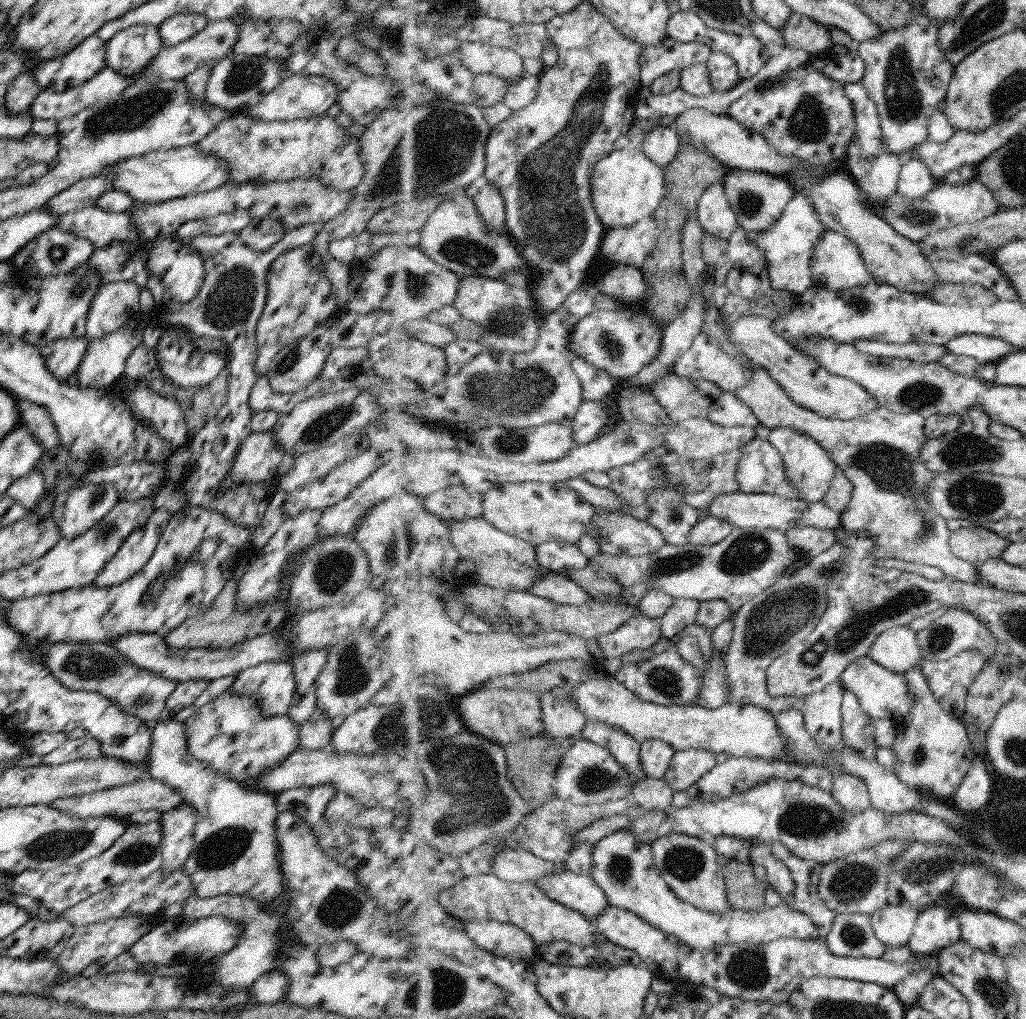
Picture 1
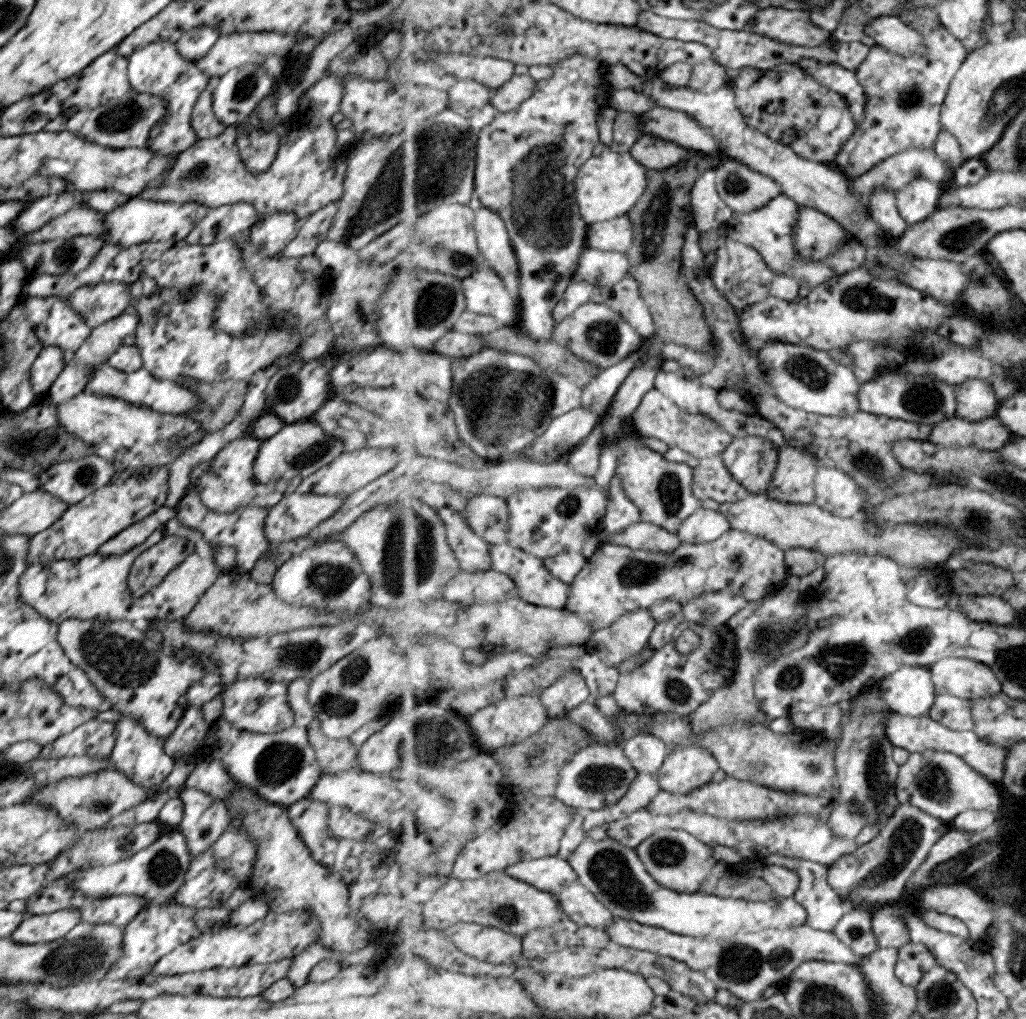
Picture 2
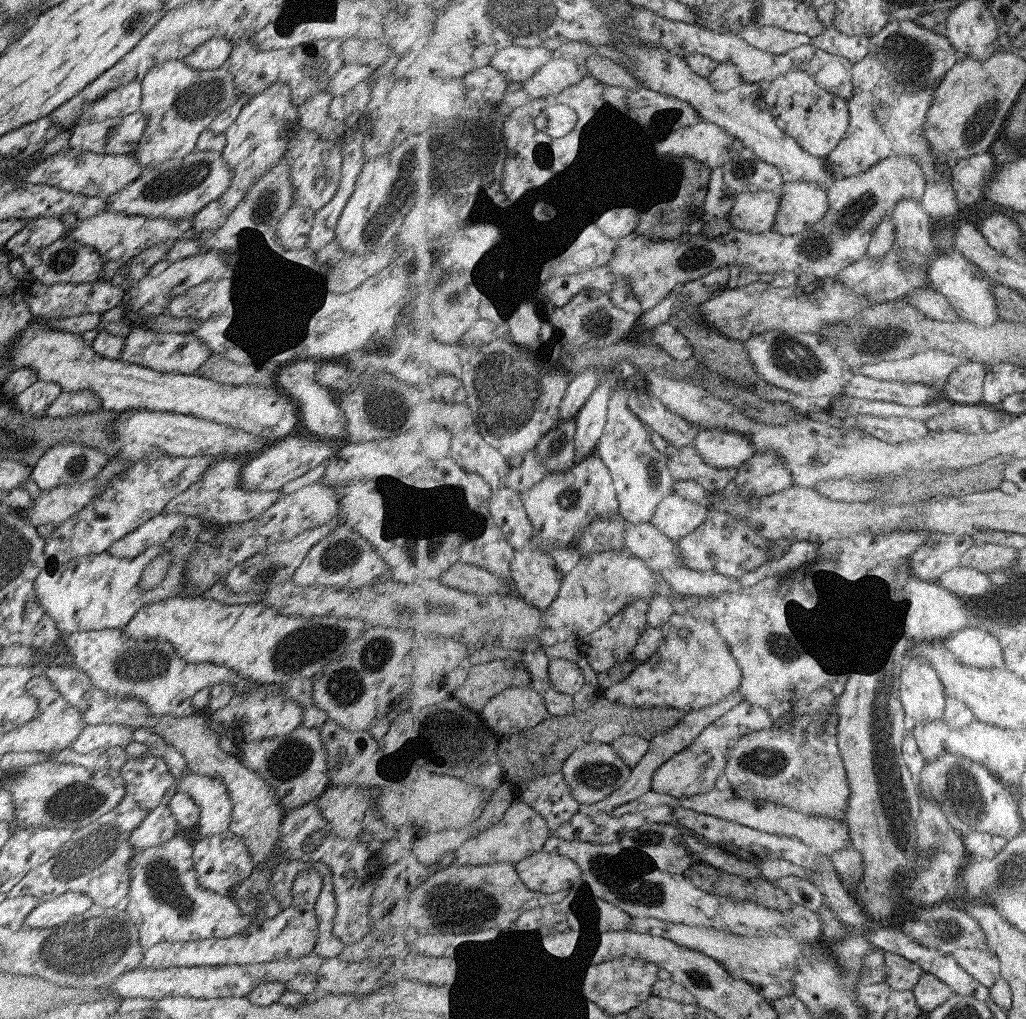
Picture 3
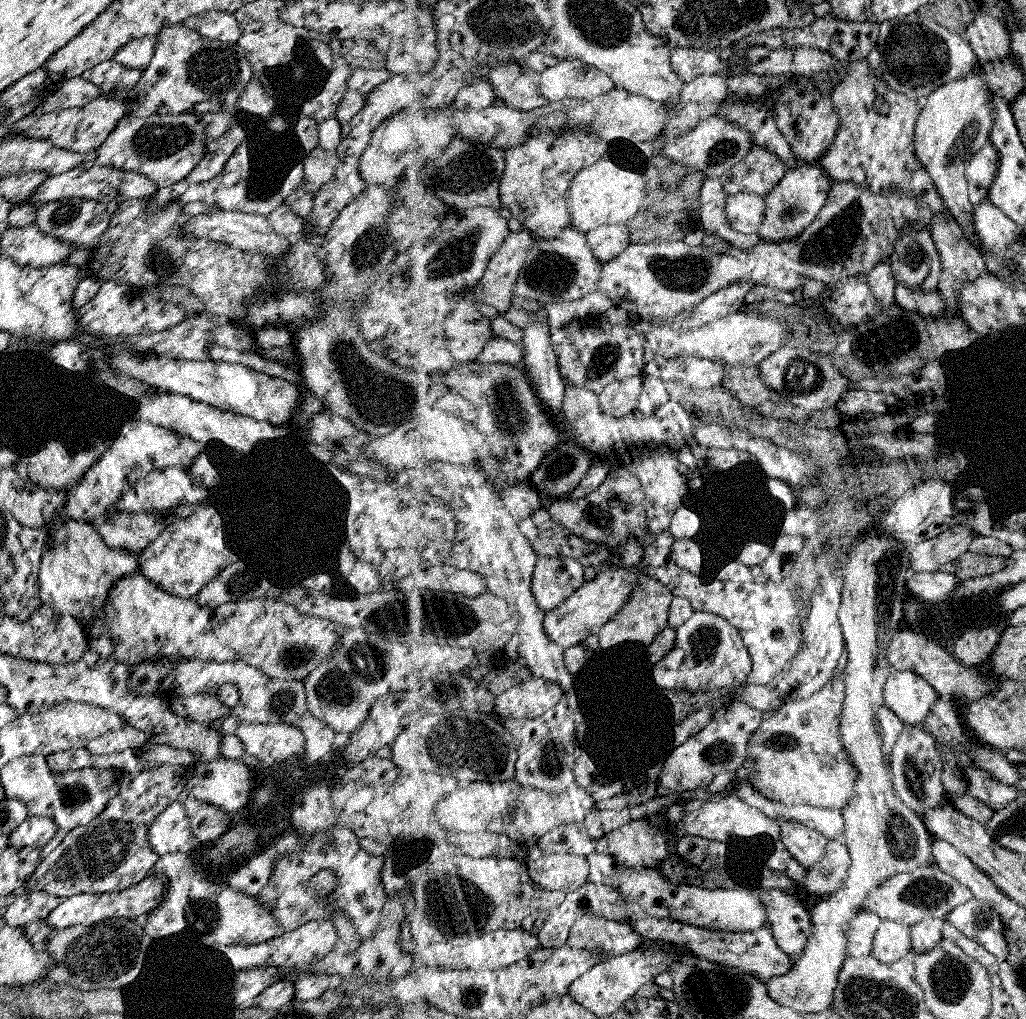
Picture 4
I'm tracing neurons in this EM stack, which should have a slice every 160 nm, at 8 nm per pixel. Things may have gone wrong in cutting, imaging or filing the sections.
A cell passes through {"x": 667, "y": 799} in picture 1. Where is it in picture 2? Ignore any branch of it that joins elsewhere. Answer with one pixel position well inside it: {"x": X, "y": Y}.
{"x": 646, "y": 787}

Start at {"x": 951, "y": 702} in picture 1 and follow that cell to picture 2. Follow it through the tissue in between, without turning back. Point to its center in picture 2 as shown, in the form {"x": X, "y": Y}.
{"x": 956, "y": 713}

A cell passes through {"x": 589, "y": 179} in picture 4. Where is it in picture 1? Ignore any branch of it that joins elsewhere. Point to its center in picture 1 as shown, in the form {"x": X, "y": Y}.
{"x": 628, "y": 187}

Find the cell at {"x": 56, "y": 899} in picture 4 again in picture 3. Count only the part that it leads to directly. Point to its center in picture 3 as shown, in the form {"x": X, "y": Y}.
{"x": 11, "y": 913}

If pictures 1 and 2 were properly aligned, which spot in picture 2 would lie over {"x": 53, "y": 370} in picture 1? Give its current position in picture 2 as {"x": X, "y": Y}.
{"x": 46, "y": 366}

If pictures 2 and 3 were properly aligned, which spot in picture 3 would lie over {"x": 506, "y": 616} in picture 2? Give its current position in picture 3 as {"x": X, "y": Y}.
{"x": 507, "y": 612}

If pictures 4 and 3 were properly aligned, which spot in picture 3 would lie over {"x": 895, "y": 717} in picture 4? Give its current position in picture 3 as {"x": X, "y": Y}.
{"x": 909, "y": 730}

